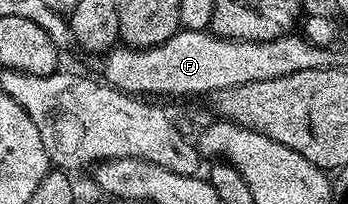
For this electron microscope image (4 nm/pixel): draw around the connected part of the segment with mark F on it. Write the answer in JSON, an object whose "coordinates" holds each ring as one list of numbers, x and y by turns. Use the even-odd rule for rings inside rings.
{"coordinates":[[182,29,179,32,173,33,168,40,164,43,160,43,156,47,151,49,132,49,129,47,115,47,105,54,104,60,106,62,102,65,102,73,104,76,105,84,109,85,111,89,121,89,123,93,131,95,148,95,144,93,151,93,154,97,190,97,193,93,203,93,203,95,209,95,217,91,218,89,227,89,228,87,236,87,237,85,243,85,244,83,252,83,253,81,263,81,269,77,283,77,289,73,295,73,301,69,320,69,327,64,326,56,328,56,327,50,317,49,316,46,311,45,309,41,303,39,298,35,287,35,285,37,278,37,274,41,236,41,228,37,215,37,209,32,197,33,196,31,188,31]]}

